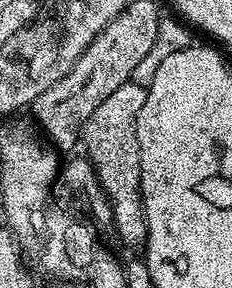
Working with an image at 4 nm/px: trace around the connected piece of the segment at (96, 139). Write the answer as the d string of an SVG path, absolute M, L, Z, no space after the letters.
M133 80L120 84L120 88L116 88L116 92L106 97L100 103L100 108L96 108L96 112L92 112L88 124L84 124L80 139L81 145L86 145L84 154L94 167L94 177L98 179L102 193L110 202L114 217L112 228L118 232L119 238L126 246L141 247L146 240L146 216L140 188L140 144L136 140L136 116L140 116L140 108L144 108L145 99L146 87L136 84Z

